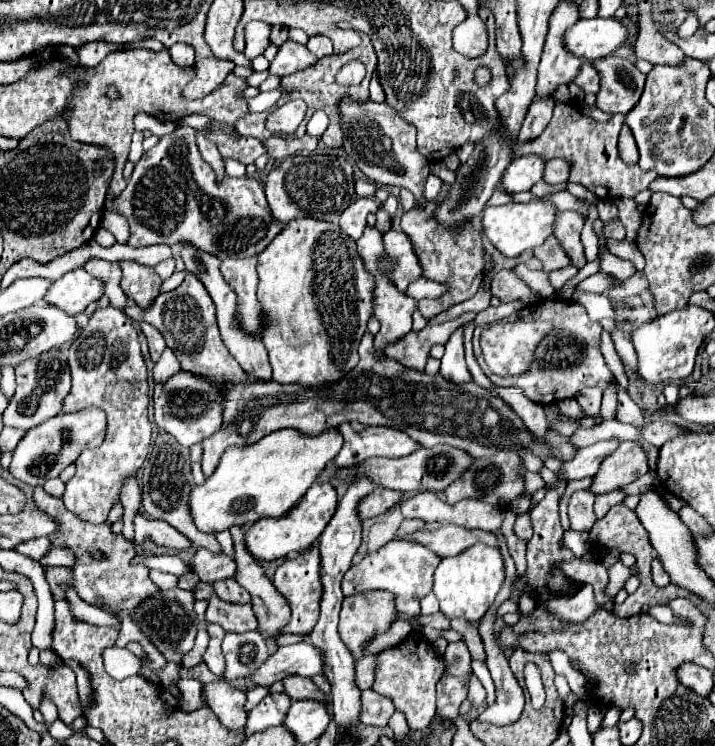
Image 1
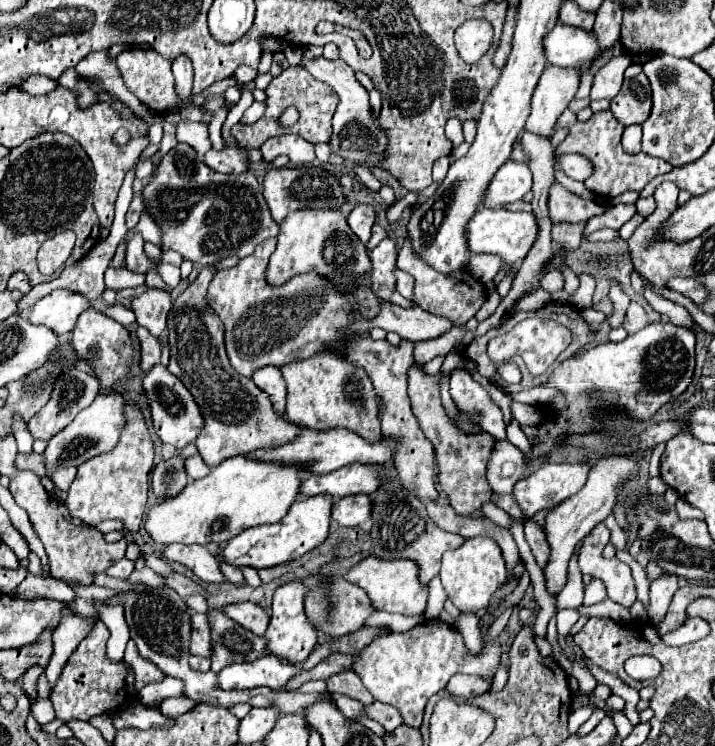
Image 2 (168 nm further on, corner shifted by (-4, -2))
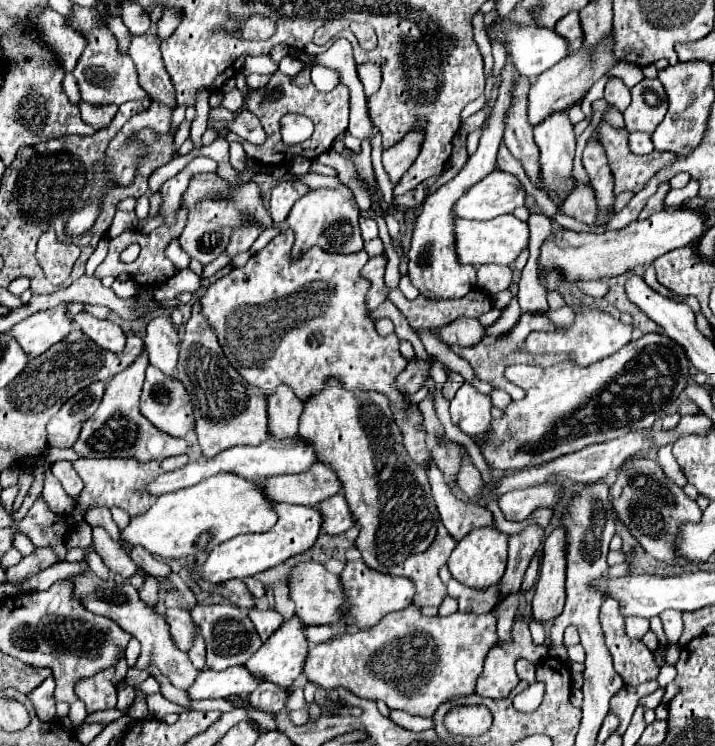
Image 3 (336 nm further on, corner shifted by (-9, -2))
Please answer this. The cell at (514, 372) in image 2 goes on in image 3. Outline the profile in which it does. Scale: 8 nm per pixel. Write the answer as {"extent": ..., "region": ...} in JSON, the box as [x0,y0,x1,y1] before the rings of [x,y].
{"extent":[477,334,689,470],"region":[[[645,334],[587,368],[573,362],[549,368],[519,364],[509,366],[505,376],[525,390],[525,398],[511,402],[501,418],[491,420],[489,428],[477,436],[477,444],[491,468],[521,470],[551,462],[589,444],[651,428],[687,386],[689,360],[681,346],[667,336]]]}

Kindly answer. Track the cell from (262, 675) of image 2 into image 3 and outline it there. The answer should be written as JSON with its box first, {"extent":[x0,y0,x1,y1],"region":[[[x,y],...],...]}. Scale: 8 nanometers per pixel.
{"extent":[187,666,261,700],"region":[[[231,666],[221,672],[205,668],[197,676],[197,680],[187,688],[187,696],[191,700],[227,698],[233,694],[249,696],[259,684],[261,684],[261,680],[243,666]]]}

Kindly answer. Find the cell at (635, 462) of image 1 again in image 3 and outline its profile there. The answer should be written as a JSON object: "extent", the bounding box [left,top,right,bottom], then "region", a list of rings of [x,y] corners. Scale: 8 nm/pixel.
{"extent":[533,528,565,622],"region":[[[555,528],[543,542],[543,568],[541,576],[535,586],[535,596],[533,596],[533,618],[537,622],[549,622],[555,620],[563,612],[565,604],[565,532],[561,528]]]}

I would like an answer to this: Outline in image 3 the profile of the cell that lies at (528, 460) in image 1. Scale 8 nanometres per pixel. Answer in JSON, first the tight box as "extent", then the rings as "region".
{"extent":[451,384,491,436],"region":[[[463,384],[451,400],[451,420],[467,436],[477,436],[489,428],[491,422],[491,400],[479,394],[471,384]]]}

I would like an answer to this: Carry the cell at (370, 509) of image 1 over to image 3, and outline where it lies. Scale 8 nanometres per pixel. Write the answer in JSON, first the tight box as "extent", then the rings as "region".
{"extent":[317,492,353,534],"region":[[[341,492],[337,496],[331,496],[329,500],[323,500],[317,506],[317,510],[321,512],[321,518],[323,518],[321,530],[325,534],[343,534],[345,530],[349,530],[353,526],[349,506]]]}

